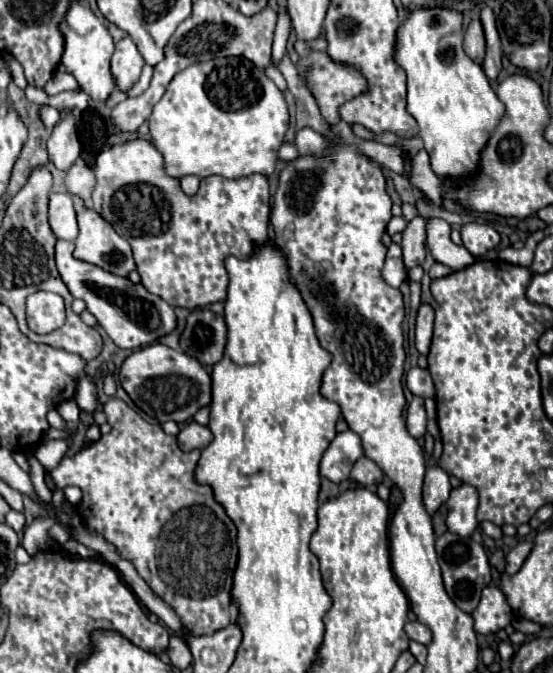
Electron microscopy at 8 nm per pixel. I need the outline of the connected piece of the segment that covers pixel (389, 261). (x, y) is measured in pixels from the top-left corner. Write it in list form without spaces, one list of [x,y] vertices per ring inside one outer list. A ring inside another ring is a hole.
[[[392,243],[388,247],[386,261],[382,267],[382,279],[390,287],[400,287],[400,283],[406,281],[406,269],[404,269],[404,263],[400,259],[400,245],[396,245],[396,243]]]

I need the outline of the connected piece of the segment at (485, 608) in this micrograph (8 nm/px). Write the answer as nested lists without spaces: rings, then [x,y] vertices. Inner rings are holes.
[[[488,585],[482,591],[480,605],[472,611],[472,617],[474,617],[476,633],[486,635],[486,633],[496,633],[498,629],[504,629],[512,619],[512,609],[508,607],[504,593],[498,587]]]

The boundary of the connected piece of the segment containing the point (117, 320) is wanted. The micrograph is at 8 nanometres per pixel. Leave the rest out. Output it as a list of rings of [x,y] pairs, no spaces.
[[[60,239],[56,243],[56,265],[68,291],[76,299],[82,299],[86,303],[88,311],[98,319],[100,327],[118,347],[136,349],[142,345],[150,345],[176,329],[174,309],[166,301],[162,301],[158,295],[148,293],[142,285],[134,285],[130,279],[108,275],[108,271],[100,267],[92,267],[90,263],[74,259],[72,241]]]

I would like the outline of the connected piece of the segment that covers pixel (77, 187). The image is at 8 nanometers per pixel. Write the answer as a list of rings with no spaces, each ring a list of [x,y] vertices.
[[[76,161],[68,173],[66,173],[66,187],[72,195],[78,195],[84,199],[84,203],[90,207],[92,205],[92,199],[90,199],[90,193],[92,193],[92,187],[96,185],[96,177],[92,173],[92,169],[84,163],[84,161]]]

